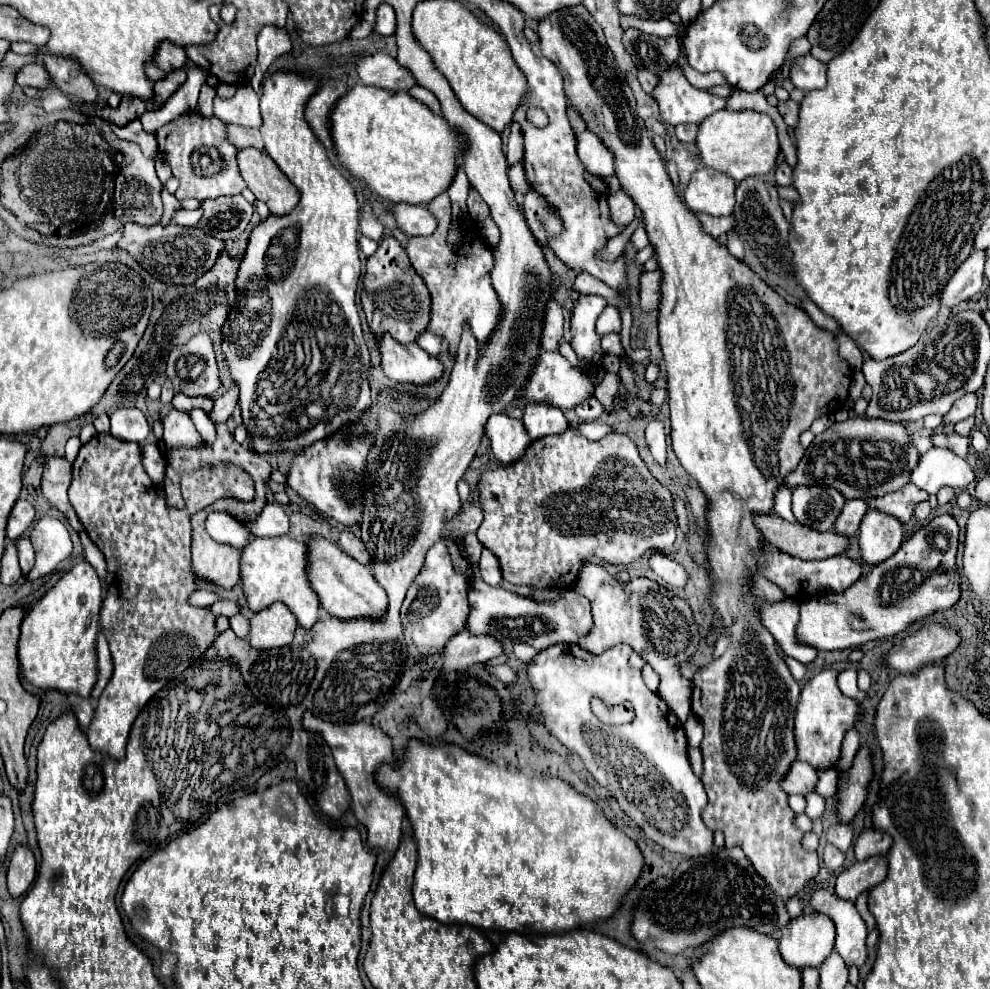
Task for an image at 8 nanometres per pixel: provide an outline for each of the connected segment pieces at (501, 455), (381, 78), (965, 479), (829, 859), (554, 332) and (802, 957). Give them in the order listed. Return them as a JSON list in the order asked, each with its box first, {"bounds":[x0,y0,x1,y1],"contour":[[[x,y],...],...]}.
[{"bounds":[484,414,530,464],"contour":[[[506,414],[490,416],[484,430],[490,438],[492,452],[500,464],[510,464],[516,458],[520,458],[530,444],[522,420],[510,418]]]},{"bounds":[356,52,416,92],"contour":[[[384,52],[358,58],[356,72],[364,86],[376,86],[376,88],[384,88],[390,92],[408,90],[416,84],[410,72],[400,68],[400,64]]]},{"bounds":[910,448,974,494],"contour":[[[930,448],[910,474],[910,482],[928,494],[936,494],[942,486],[966,488],[974,480],[974,468],[948,448]]]},{"bounds":[822,844,844,872],"contour":[[[826,844],[824,852],[822,852],[822,864],[828,872],[836,872],[844,864],[844,854],[840,850],[836,850],[832,844]]]},{"bounds":[542,300,564,350],"contour":[[[550,300],[548,308],[544,312],[544,332],[542,332],[544,350],[558,350],[558,340],[564,336],[562,324],[564,324],[562,308],[554,300]]]},{"bounds":[780,916,836,970],"contour":[[[800,916],[790,920],[780,936],[780,954],[784,962],[800,970],[820,966],[834,950],[836,932],[828,932],[828,924],[832,924],[832,920],[824,916],[824,932],[812,932],[812,924],[808,924],[808,932],[800,932]]]}]

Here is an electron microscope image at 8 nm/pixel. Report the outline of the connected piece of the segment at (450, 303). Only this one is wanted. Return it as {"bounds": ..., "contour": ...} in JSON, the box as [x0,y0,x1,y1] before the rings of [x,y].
{"bounds":[406,192,502,362],"contour":[[[446,192],[430,200],[426,208],[432,212],[432,216],[436,216],[438,228],[434,234],[426,238],[422,236],[410,238],[406,246],[406,254],[430,292],[432,312],[430,312],[428,332],[440,336],[448,344],[450,358],[452,362],[456,362],[456,352],[460,346],[460,336],[464,332],[464,326],[470,328],[480,350],[484,350],[496,332],[496,324],[500,322],[502,304],[490,280],[490,270],[494,264],[494,256],[492,256],[494,246],[490,246],[488,242],[480,238],[480,234],[474,230],[474,222],[468,222],[464,226],[460,240],[456,244],[448,244],[446,238],[452,224],[452,210],[450,210],[450,198]]]}

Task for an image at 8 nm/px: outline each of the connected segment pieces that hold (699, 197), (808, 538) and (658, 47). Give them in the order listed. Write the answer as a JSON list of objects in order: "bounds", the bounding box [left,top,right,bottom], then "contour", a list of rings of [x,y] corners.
[{"bounds":[684,168,734,216],"contour":[[[698,168],[692,174],[690,184],[684,188],[684,202],[692,212],[704,212],[708,216],[730,216],[734,208],[734,180],[706,168]]]},{"bounds":[752,512,848,560],"contour":[[[774,512],[754,514],[752,518],[766,544],[802,560],[826,560],[830,556],[842,554],[848,546],[842,534],[816,532],[812,528],[800,526],[798,522],[786,522]]]},{"bounds":[622,28,680,76],"contour":[[[628,28],[624,32],[622,44],[638,70],[650,70],[658,76],[666,70],[666,66],[676,64],[680,54],[680,44],[676,38],[664,40],[636,28]]]}]

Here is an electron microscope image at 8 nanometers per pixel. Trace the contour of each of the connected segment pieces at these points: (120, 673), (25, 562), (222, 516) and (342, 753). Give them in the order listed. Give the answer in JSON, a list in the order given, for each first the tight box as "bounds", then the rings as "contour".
[{"bounds":[68,434,216,760],"contour":[[[96,434],[80,448],[80,454],[74,460],[68,498],[90,540],[102,550],[108,564],[108,598],[102,604],[100,616],[114,658],[114,674],[98,700],[86,736],[96,752],[106,752],[110,758],[122,760],[128,732],[140,708],[204,654],[216,638],[216,618],[204,608],[192,608],[188,604],[188,596],[196,590],[194,574],[190,570],[190,516],[184,510],[166,506],[162,488],[156,486],[142,468],[140,444],[116,440],[110,434]]]},{"bounds":[16,534,34,574],"contour":[[[24,534],[22,538],[18,538],[16,546],[18,546],[18,556],[20,556],[20,568],[26,574],[28,570],[32,570],[32,564],[34,564],[34,548],[30,544],[28,534]]]},{"bounds":[206,512,250,548],"contour":[[[212,512],[206,520],[208,534],[222,544],[230,544],[234,548],[244,548],[250,540],[250,532],[234,522],[234,518],[228,512]]]},{"bounds":[302,712,404,856],"contour":[[[306,712],[302,716],[302,726],[308,732],[320,734],[326,744],[332,750],[332,756],[336,760],[336,766],[340,774],[346,780],[346,786],[352,796],[352,810],[354,816],[364,824],[366,828],[366,842],[372,850],[384,850],[390,856],[394,856],[396,848],[400,846],[402,840],[402,820],[404,820],[404,810],[400,802],[394,796],[388,796],[384,790],[380,790],[374,782],[374,770],[382,762],[392,762],[394,760],[394,750],[390,736],[384,734],[380,728],[368,724],[368,722],[352,722],[352,724],[332,724],[326,722],[312,712]]]}]

